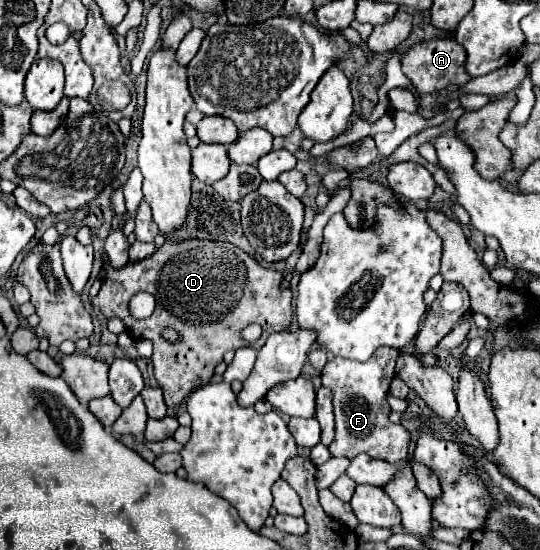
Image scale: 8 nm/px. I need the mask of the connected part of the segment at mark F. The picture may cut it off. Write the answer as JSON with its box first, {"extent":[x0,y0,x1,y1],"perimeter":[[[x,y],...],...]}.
{"extent":[322,346,410,462],"perimeter":[[[382,346],[370,360],[356,362],[334,356],[326,362],[322,370],[322,384],[332,388],[334,392],[334,414],[336,414],[336,438],[330,444],[332,456],[354,458],[360,452],[366,452],[372,458],[400,462],[408,460],[408,442],[410,434],[400,424],[390,424],[388,414],[390,406],[386,402],[386,394],[390,388],[390,380],[394,378],[398,350]]]}

